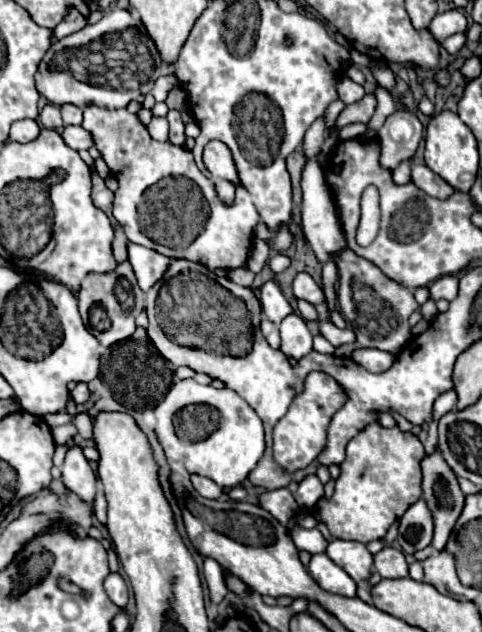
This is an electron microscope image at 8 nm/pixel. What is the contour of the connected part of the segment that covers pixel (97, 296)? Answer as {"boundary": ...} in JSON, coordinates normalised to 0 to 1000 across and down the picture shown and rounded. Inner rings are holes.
{"boundary":[[[263,413],[243,416],[243,422],[226,432],[185,432],[164,454],[160,473],[164,473],[164,492],[176,514],[218,549],[272,533],[280,524],[276,508],[301,486],[297,460],[288,457],[276,426]],[[276,479],[280,479],[280,489],[276,489]]]}

